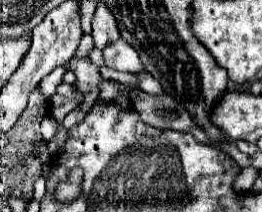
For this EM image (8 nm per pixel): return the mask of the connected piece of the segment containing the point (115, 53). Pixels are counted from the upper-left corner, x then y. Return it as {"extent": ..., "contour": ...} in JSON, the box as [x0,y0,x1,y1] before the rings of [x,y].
{"extent":[102,39,144,73],"contour":[[[124,39],[114,41],[112,45],[106,45],[102,51],[104,63],[110,69],[116,71],[128,71],[128,73],[140,73],[144,67],[138,59],[136,49],[132,49],[132,45],[128,45]]]}

